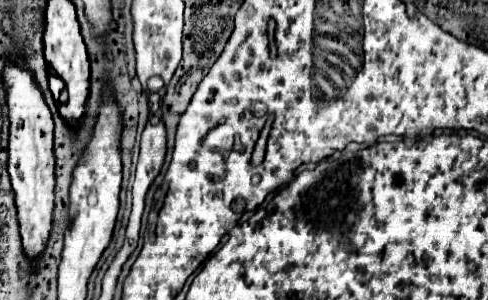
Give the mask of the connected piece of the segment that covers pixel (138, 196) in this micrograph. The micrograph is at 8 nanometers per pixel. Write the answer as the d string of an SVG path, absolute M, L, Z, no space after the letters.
M161 122L157 126L147 124L141 136L141 154L139 154L137 174L135 174L135 184L133 184L133 210L131 210L131 218L127 226L127 234L135 234L135 244L139 240L145 194L163 168L165 152L167 152L165 124Z

